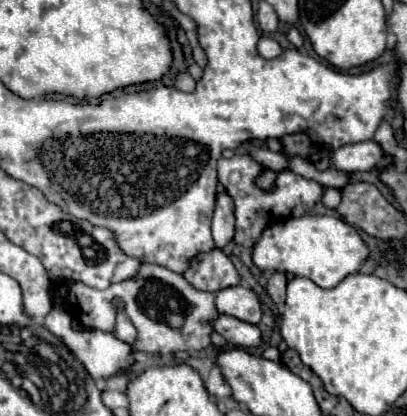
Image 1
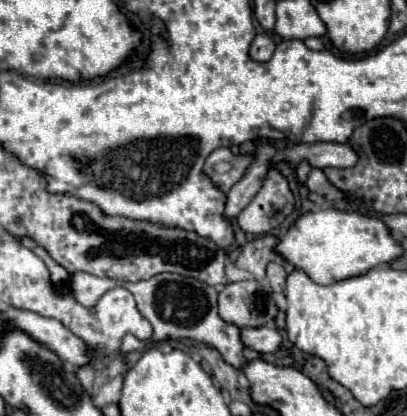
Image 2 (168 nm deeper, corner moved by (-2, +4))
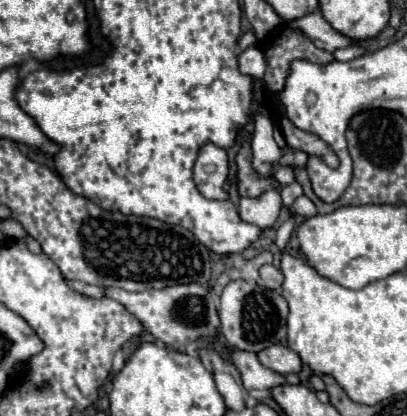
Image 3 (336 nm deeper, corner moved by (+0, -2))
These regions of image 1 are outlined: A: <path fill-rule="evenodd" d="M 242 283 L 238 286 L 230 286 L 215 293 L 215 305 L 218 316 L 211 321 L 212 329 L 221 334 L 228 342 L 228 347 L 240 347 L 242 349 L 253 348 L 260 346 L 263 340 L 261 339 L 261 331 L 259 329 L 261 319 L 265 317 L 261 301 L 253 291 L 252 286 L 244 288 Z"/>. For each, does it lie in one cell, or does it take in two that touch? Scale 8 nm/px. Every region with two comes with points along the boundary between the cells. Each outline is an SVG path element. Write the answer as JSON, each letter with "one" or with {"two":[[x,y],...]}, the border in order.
{"A":{"two":[[219,313],[226,313],[242,321],[259,325]]}}

